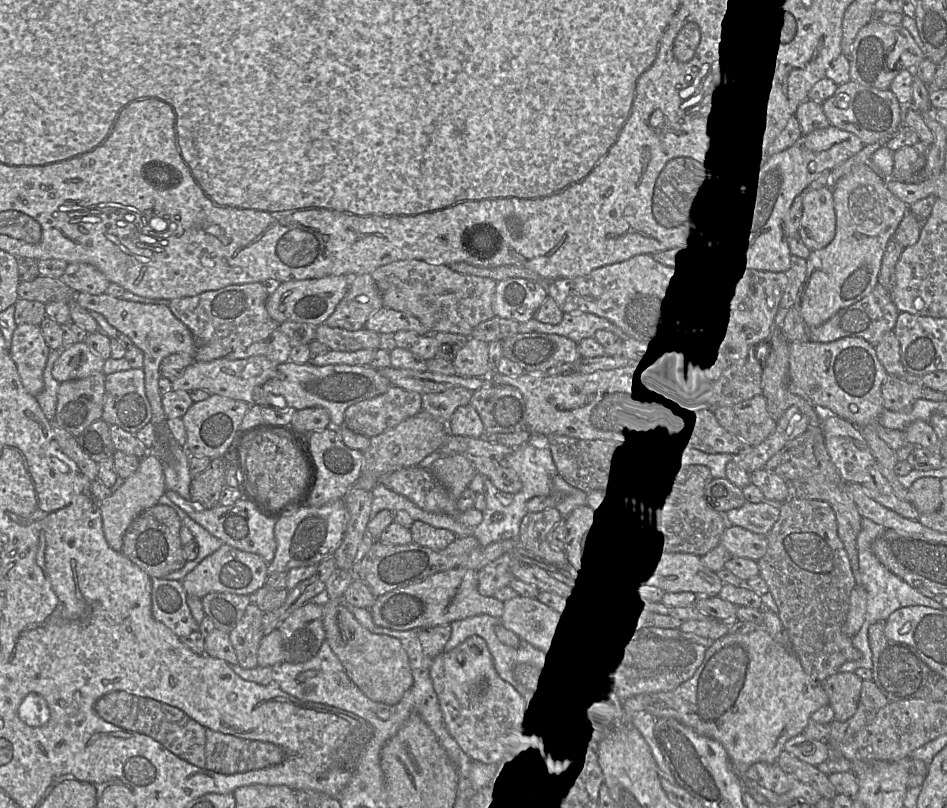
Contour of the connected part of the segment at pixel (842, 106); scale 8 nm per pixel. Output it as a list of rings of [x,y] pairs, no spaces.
[[[852,80],[838,85],[835,93],[822,103],[822,108],[832,126],[856,135],[864,145],[887,141],[894,135],[902,124],[904,110],[889,89],[865,87]]]

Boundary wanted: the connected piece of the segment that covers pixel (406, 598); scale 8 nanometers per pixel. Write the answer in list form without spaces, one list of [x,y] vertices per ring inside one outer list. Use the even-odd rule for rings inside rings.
[[[457,567],[432,574],[419,583],[378,596],[370,608],[370,613],[374,623],[379,626],[393,630],[409,630],[446,625],[479,614],[501,618],[504,613],[504,602],[495,596],[479,593],[477,570]]]

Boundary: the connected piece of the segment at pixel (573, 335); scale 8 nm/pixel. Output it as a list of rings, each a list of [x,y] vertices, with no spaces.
[[[585,312],[564,313],[559,324],[542,323],[534,318],[520,323],[518,333],[539,332],[558,334],[571,339],[577,344],[585,339],[594,337],[597,330],[607,330],[614,333],[621,340],[627,336],[619,327],[606,318]]]

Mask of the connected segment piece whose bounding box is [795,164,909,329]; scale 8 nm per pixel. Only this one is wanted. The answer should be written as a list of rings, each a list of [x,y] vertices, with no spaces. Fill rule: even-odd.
[[[859,164],[832,188],[836,234],[826,247],[813,250],[806,260],[806,278],[796,306],[807,328],[818,327],[840,309],[867,296],[878,284],[882,259],[909,206],[892,194],[886,182],[867,164]]]

